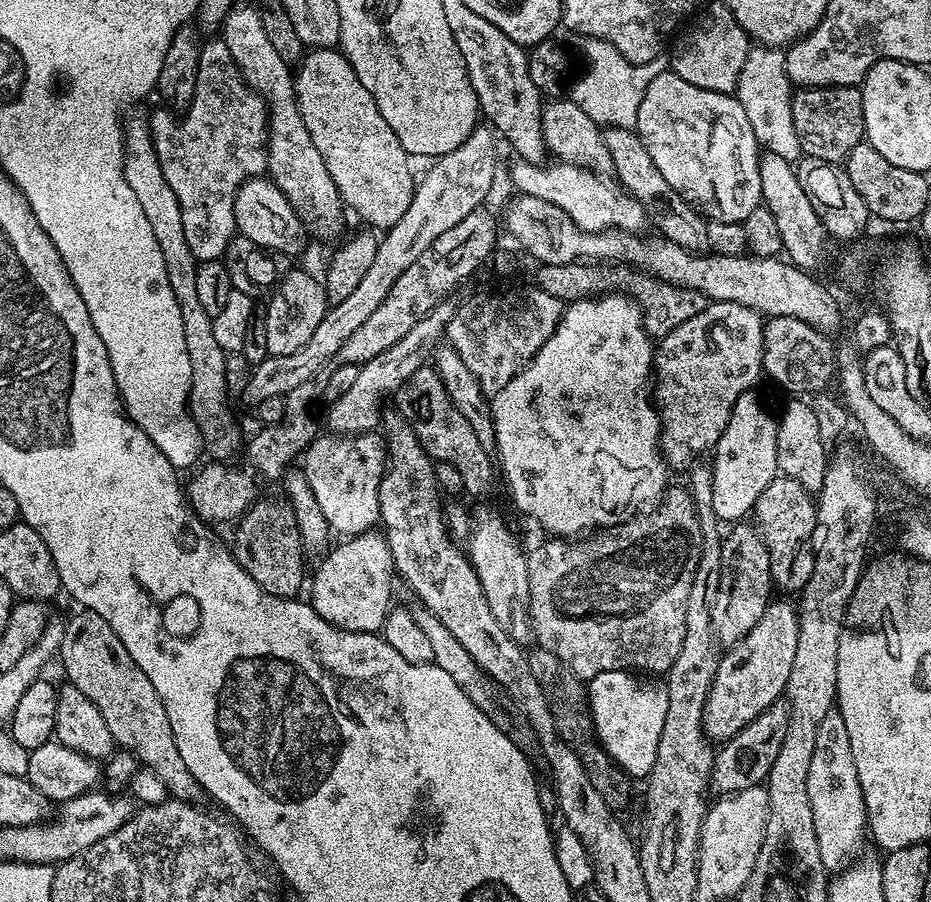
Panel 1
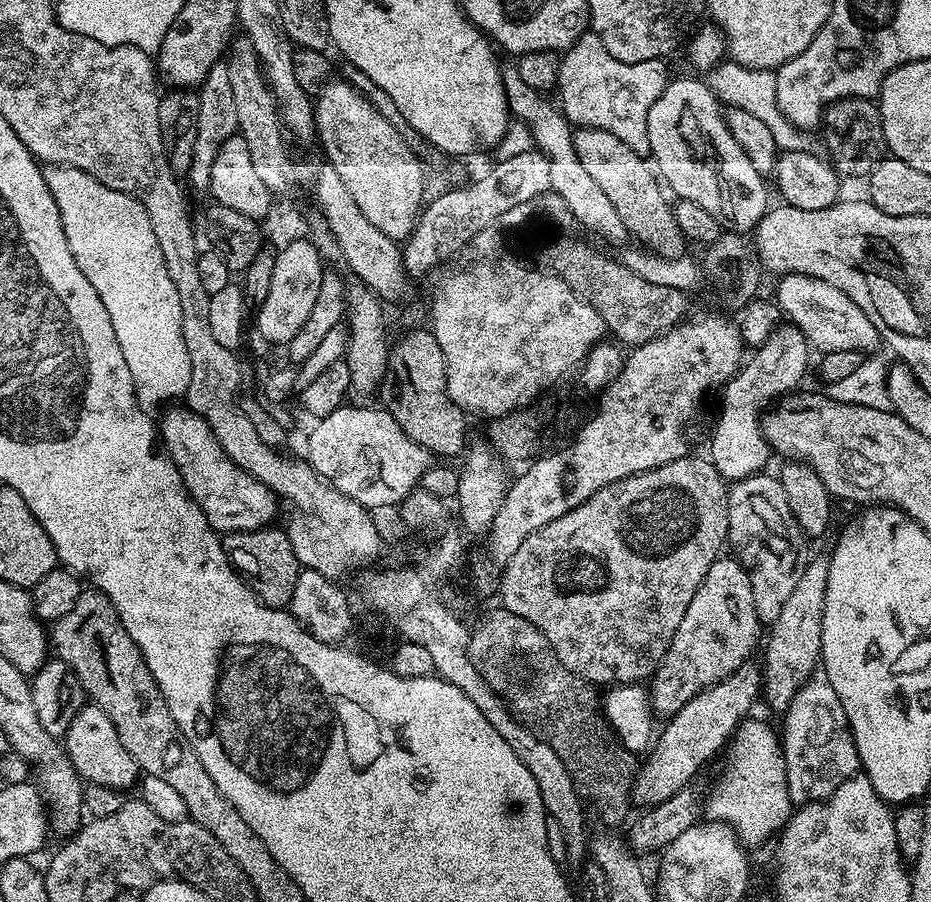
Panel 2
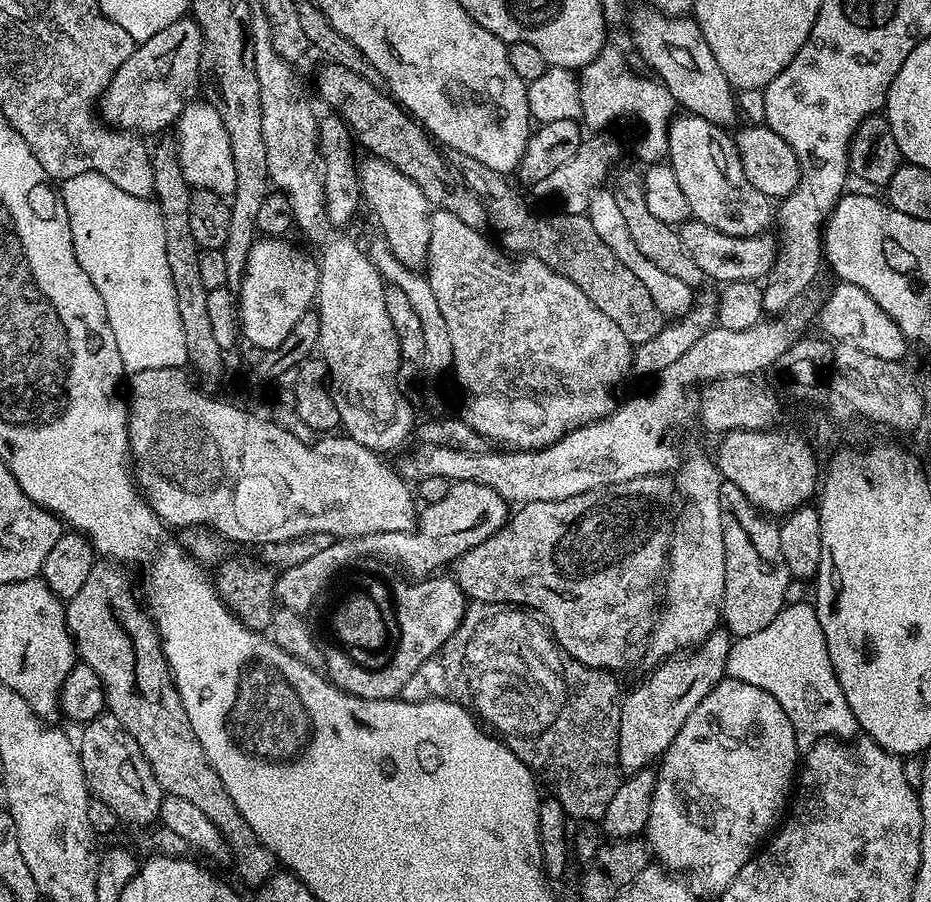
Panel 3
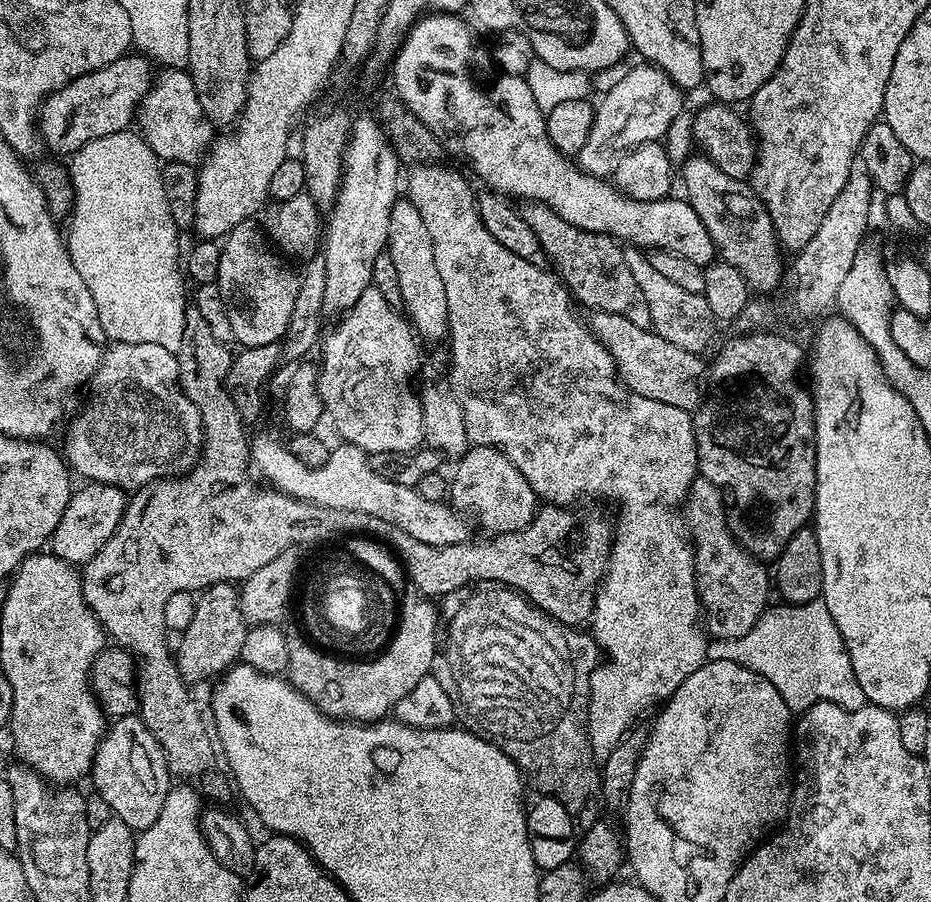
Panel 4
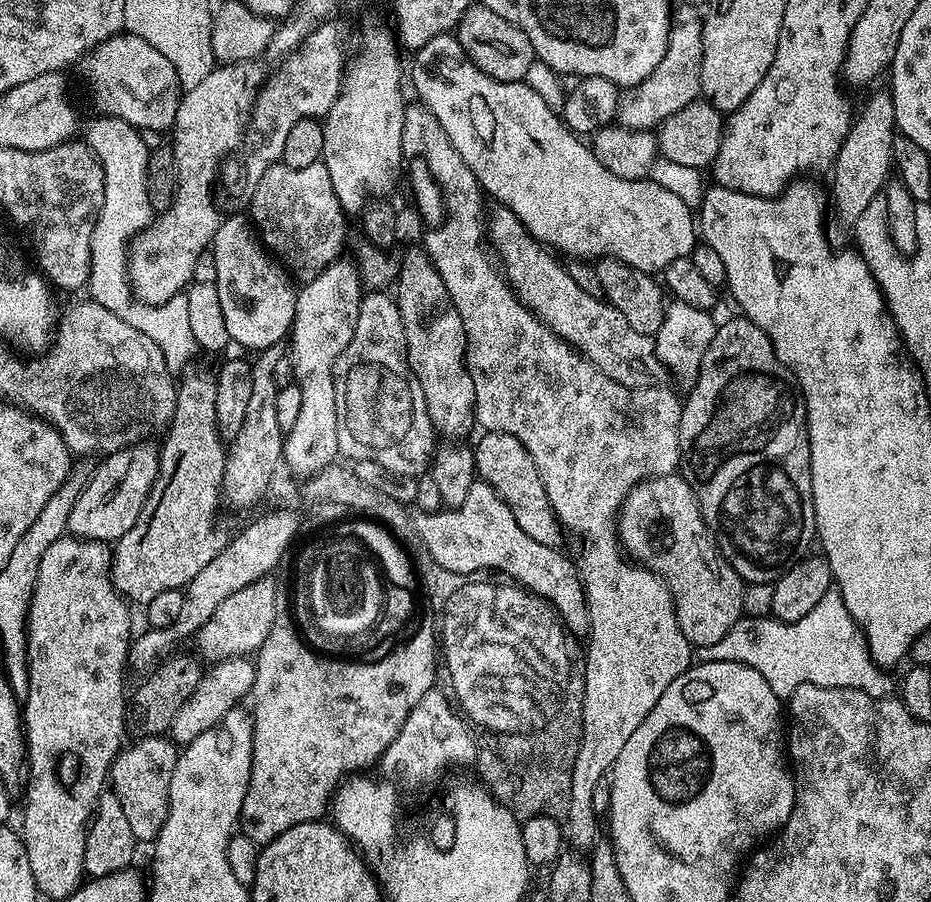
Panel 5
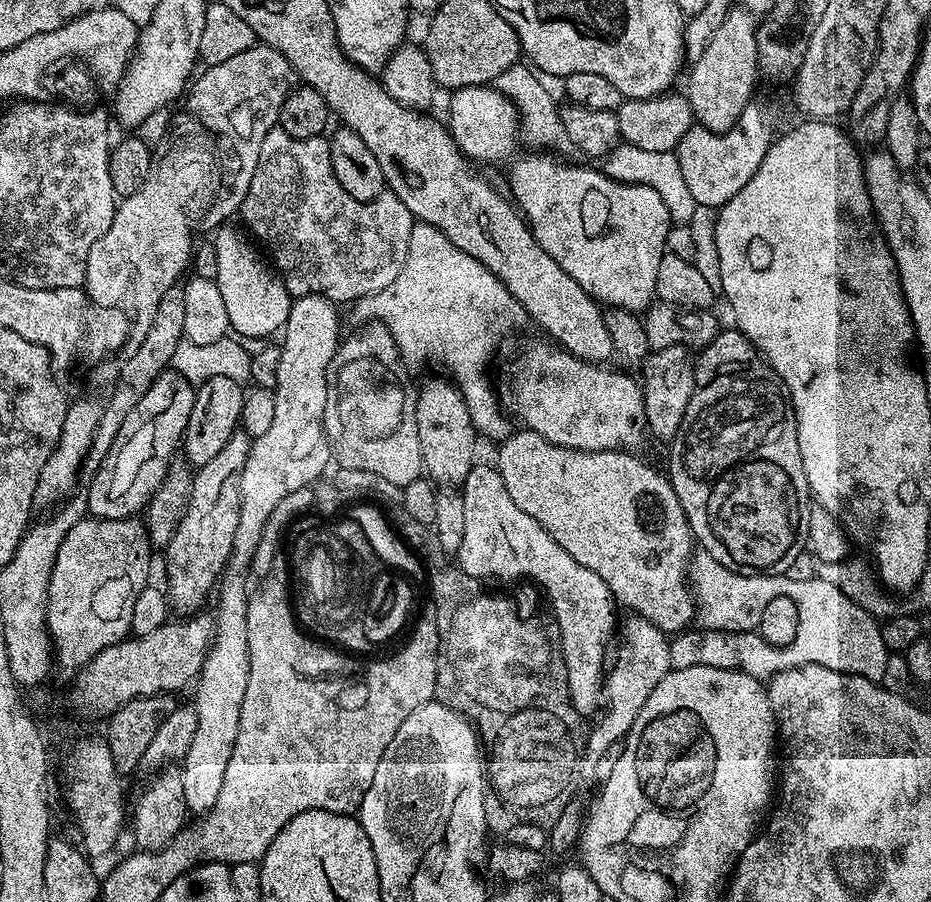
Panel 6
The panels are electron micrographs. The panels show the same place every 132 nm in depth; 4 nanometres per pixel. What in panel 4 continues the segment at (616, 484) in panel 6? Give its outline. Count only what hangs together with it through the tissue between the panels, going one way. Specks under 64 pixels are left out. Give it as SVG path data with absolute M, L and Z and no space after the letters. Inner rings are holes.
M478 444L469 447L455 464L456 473L450 476L451 507L467 514L473 521L476 519L482 527L489 528L489 533L517 532L535 518L537 494L505 452ZM697 478L688 487L688 499L682 508L686 517L686 528L690 533L691 543L696 553L696 589L700 595L702 620L706 625L709 637L717 640L733 640L742 638L754 622L758 622L760 615L769 607L768 588L770 592L770 572L761 561L753 558L740 547L740 544L732 536L732 530L728 527L728 512L724 493L714 486L714 482Z

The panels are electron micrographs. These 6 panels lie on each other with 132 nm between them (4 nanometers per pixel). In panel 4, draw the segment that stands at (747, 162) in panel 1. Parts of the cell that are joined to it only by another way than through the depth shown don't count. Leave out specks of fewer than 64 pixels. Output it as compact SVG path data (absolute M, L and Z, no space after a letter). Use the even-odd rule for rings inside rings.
M693 154L682 165L684 172L684 192L688 205L702 218L702 226L710 234L719 259L737 268L748 281L749 289L756 292L772 292L780 284L780 275L785 275L786 264L780 261L782 249L776 238L776 230L772 227L772 219L760 214L756 224L748 224L748 216L744 212L732 212L732 188L734 181L730 174L722 174L703 155Z

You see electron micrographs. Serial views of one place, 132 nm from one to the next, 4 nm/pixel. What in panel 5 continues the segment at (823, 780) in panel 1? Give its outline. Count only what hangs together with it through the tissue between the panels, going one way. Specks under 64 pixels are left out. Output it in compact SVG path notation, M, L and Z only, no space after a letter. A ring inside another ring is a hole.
M835 590L822 594L822 602L806 618L798 618L798 622L787 624L771 615L745 615L714 646L695 649L694 656L700 662L713 660L750 666L766 678L770 690L781 698L792 696L803 684L862 690L881 698L894 688L894 680L888 677L891 675L873 662L864 630L856 625L850 610L846 610L846 602Z

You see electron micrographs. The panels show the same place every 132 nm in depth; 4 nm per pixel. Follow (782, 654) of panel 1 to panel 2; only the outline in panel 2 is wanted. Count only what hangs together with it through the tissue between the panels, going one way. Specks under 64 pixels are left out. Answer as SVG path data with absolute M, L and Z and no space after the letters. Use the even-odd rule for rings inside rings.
M749 662L730 674L722 682L711 684L705 692L698 693L682 710L678 710L667 721L664 733L655 737L650 751L643 757L637 767L636 780L632 784L631 803L651 806L666 802L678 790L689 787L693 783L696 771L731 741L735 731L755 702L756 696L762 692L762 672L755 663Z

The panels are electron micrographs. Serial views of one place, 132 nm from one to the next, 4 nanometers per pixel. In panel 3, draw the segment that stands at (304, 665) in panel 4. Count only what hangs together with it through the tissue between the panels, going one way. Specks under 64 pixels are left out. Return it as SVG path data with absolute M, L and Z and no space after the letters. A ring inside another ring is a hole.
M444 574L416 578L408 582L412 584L404 584L400 589L395 589L394 624L398 629L398 639L392 656L381 668L362 666L354 662L354 658L347 651L332 646L325 655L324 668L328 679L343 692L367 700L391 700L399 697L402 686L406 686L406 681L414 675L414 670L418 670L422 662L433 659L441 651L463 620L466 607L464 591L456 585L451 575L440 575Z

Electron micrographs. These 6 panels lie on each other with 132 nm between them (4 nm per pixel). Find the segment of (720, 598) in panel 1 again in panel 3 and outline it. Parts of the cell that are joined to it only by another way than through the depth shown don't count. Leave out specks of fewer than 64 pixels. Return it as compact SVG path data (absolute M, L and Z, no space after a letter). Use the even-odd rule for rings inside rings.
M715 630L707 636L695 650L685 650L669 656L657 663L656 668L632 693L621 699L621 726L618 731L618 762L625 773L641 772L653 762L659 761L664 751L674 742L678 730L682 730L682 722L690 718L694 706L702 702L702 698L726 676L726 654L730 654L733 637L727 631Z

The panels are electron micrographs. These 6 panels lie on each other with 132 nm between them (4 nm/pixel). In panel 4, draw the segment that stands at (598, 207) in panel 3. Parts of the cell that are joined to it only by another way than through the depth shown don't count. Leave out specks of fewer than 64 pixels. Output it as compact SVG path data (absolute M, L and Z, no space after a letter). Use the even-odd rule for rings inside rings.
M635 246L625 247L624 257L626 266L630 266L630 274L634 274L634 282L638 282L646 298L646 306L652 319L652 331L666 338L666 342L682 346L682 350L703 353L703 348L712 340L712 331L718 327L716 317L710 314L710 305L706 303L704 293L690 294L690 290L681 290L677 284L669 282L660 271L650 266L647 255Z

